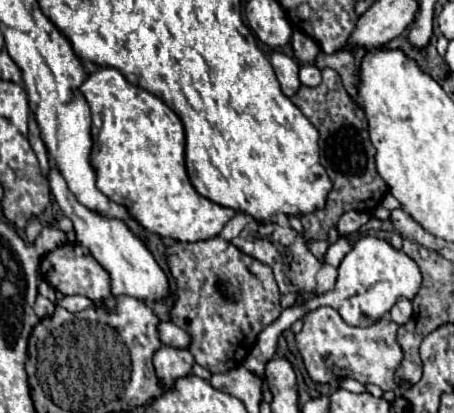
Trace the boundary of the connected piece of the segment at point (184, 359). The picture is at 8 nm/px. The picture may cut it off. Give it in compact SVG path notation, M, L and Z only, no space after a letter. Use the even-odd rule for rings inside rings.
M160 346L154 354L154 368L162 384L170 386L174 380L188 376L192 370L194 358L188 350L174 346Z

